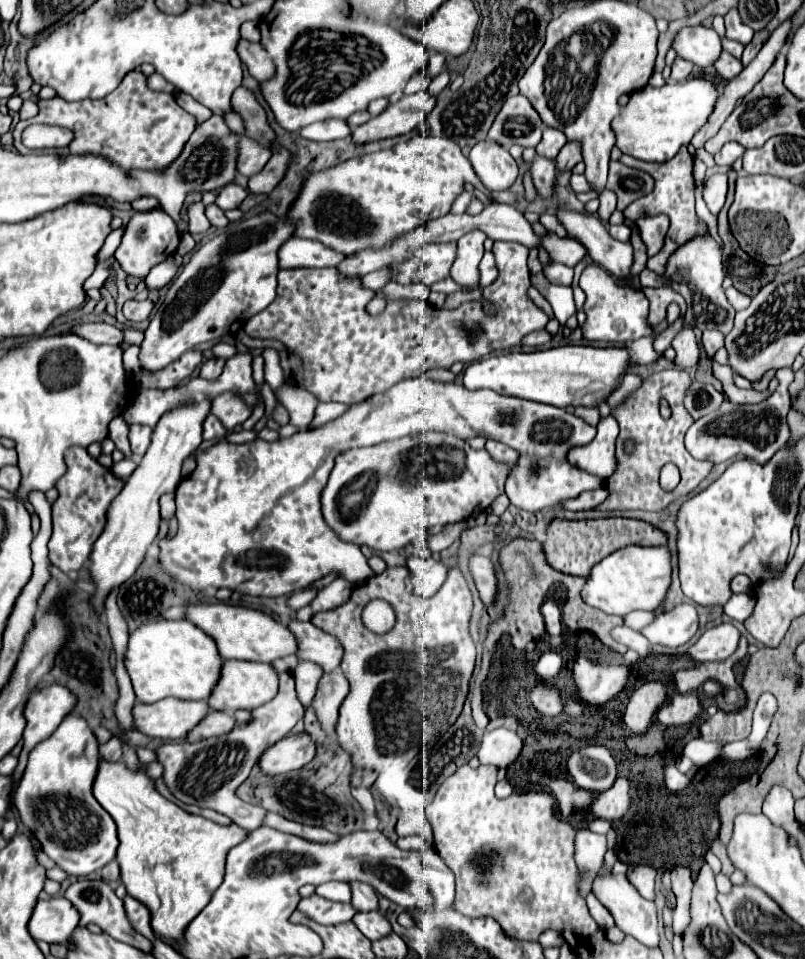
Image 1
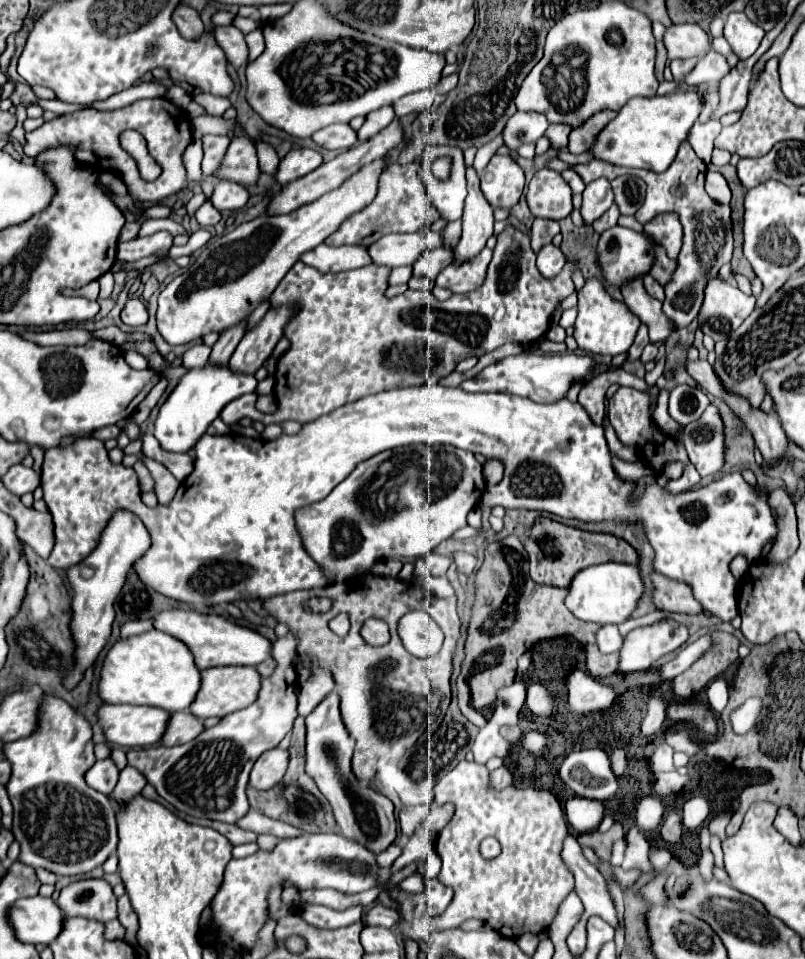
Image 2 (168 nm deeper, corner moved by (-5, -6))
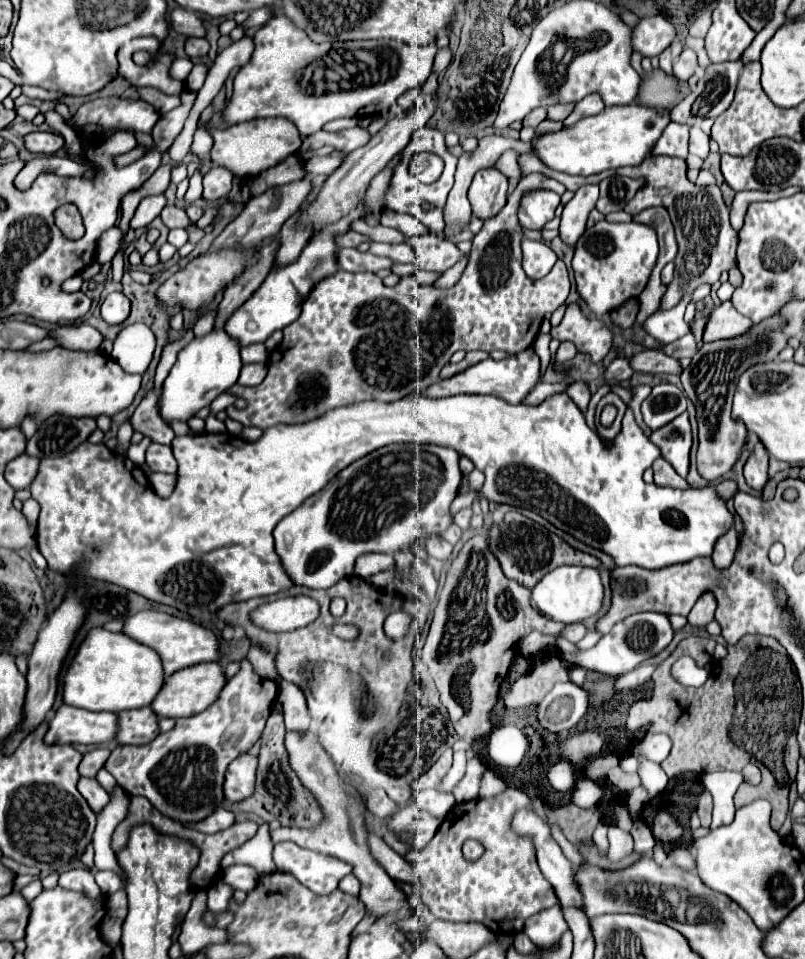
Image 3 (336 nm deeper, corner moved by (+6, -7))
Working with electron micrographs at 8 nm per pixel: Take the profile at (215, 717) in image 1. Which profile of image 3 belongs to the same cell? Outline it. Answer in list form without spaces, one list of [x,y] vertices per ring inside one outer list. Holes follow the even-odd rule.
[[[137,708],[137,710],[125,710],[119,712],[119,744],[149,744],[149,740],[155,740],[159,732],[159,716],[151,708]]]

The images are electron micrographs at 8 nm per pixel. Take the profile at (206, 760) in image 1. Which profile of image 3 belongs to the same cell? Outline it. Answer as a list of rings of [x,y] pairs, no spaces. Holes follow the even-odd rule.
[[[245,658],[239,674],[227,682],[213,706],[197,716],[179,718],[171,732],[157,736],[151,744],[117,746],[105,768],[127,794],[145,796],[161,814],[183,824],[201,822],[219,806],[225,806],[223,782],[227,766],[261,738],[275,700],[277,684],[261,678]]]

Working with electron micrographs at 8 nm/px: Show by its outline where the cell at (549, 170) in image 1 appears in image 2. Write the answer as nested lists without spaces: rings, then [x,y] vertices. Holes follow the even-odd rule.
[[[540,169],[528,183],[528,207],[534,217],[560,221],[572,211],[572,191],[560,173]]]

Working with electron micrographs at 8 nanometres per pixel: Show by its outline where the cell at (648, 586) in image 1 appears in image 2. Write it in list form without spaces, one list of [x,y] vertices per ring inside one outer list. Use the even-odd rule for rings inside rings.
[[[604,563],[604,565],[586,567],[572,577],[564,605],[580,621],[592,621],[598,625],[606,625],[606,623],[618,625],[626,621],[630,613],[636,609],[636,601],[640,599],[640,595],[642,595],[642,581],[638,577],[636,565]]]

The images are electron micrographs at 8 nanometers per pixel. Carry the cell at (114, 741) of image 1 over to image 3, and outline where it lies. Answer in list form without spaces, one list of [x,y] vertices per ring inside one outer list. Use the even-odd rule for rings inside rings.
[[[79,778],[77,790],[83,794],[83,798],[89,802],[89,806],[95,812],[99,812],[109,800],[109,794],[105,792],[105,788],[95,778]]]

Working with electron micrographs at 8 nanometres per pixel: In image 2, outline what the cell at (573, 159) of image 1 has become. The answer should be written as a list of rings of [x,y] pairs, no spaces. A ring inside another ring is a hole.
[[[598,111],[596,115],[592,115],[590,119],[586,119],[582,125],[578,125],[578,127],[574,127],[572,129],[572,133],[570,133],[570,145],[568,145],[568,151],[570,153],[584,153],[588,147],[590,147],[590,143],[592,143],[592,139],[596,137],[596,133],[600,133],[604,127],[606,127],[606,123],[610,121],[610,119],[614,119],[616,117],[617,112],[615,111]]]

